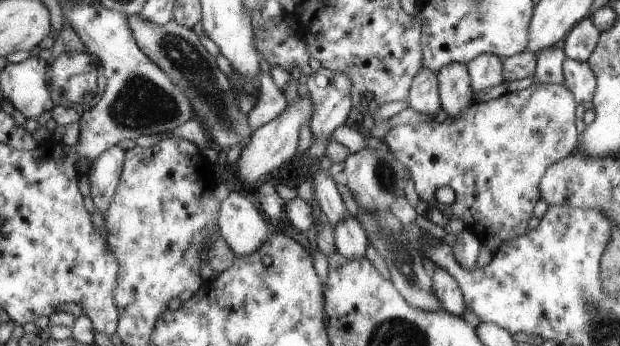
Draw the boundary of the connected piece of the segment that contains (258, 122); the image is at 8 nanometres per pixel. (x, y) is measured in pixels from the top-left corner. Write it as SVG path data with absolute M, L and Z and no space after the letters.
M263 72L259 87L259 99L248 115L249 118L254 118L254 131L279 116L288 107L288 104L283 90L274 84L270 74Z

